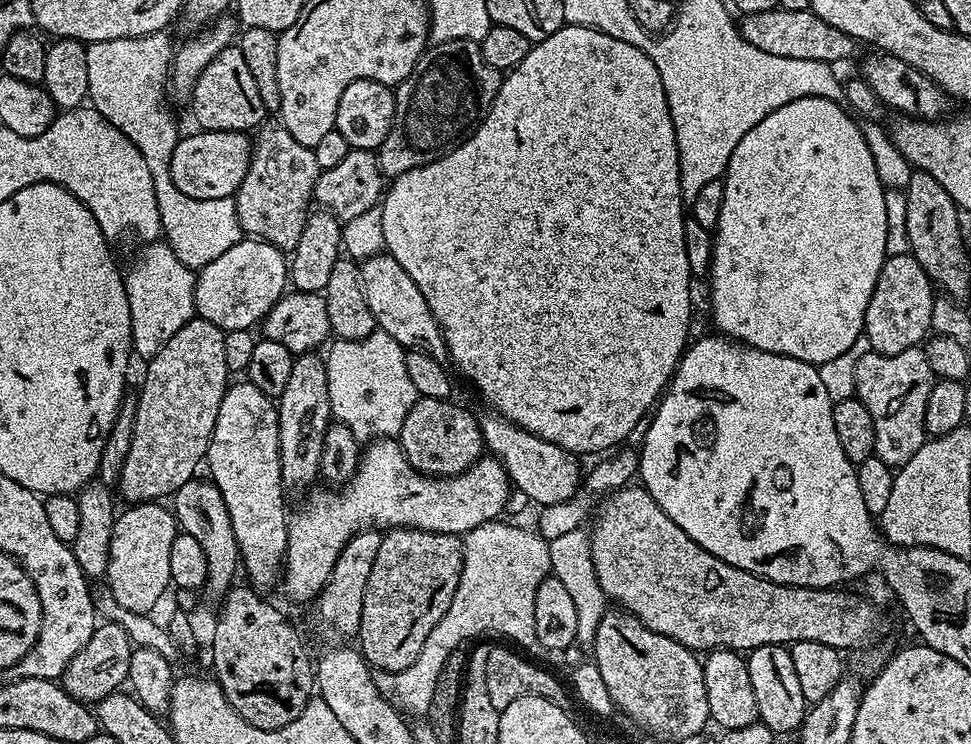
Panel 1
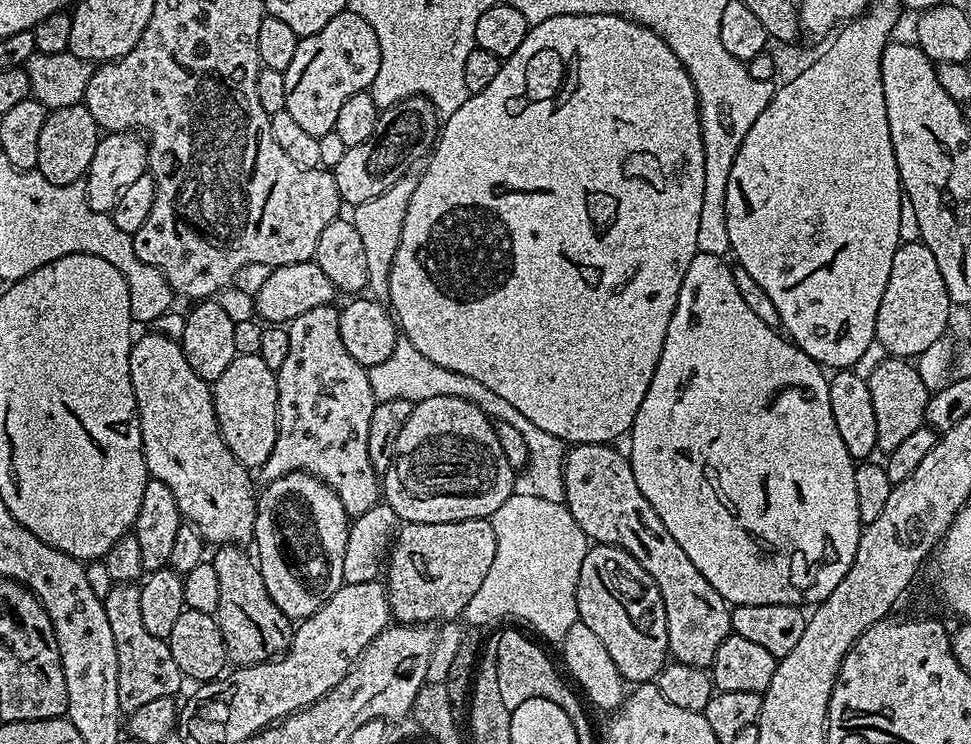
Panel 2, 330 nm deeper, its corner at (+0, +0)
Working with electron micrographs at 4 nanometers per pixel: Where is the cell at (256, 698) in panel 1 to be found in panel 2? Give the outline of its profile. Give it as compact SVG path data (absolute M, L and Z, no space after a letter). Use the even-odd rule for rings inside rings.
M234 544L217 547L213 552L216 553L210 556L210 562L218 574L218 594L220 595L215 617L218 626L222 630L222 638L228 651L229 661L233 665L243 666L275 660L288 648L290 621L287 616L282 614L282 610L278 610L278 606L274 606L270 594L266 594L266 582L262 582L259 563L251 555L248 557L244 553L247 551L243 547Z

